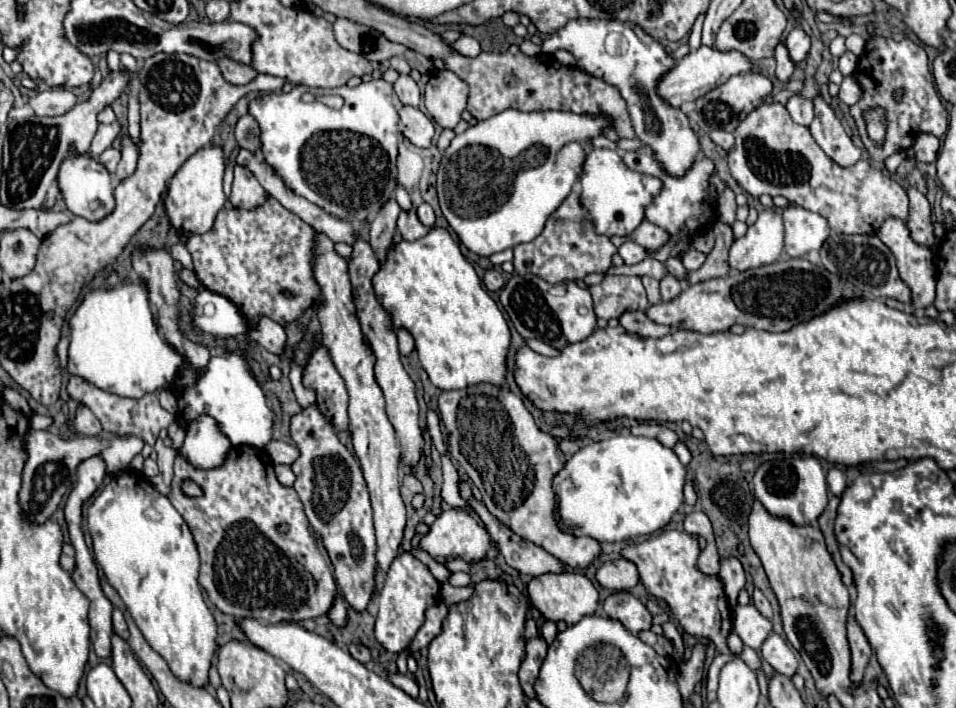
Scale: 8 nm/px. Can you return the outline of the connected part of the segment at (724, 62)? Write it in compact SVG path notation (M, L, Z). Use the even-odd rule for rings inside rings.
M700 47L696 51L690 51L686 57L682 57L674 69L670 69L670 73L666 73L666 77L662 77L662 81L658 81L658 95L670 105L670 107L682 107L688 101L696 101L698 97L706 95L708 91L712 91L714 87L722 85L728 77L738 75L738 73L746 73L752 69L752 61L748 57L744 57L738 51L728 51L722 53L718 49L712 47Z

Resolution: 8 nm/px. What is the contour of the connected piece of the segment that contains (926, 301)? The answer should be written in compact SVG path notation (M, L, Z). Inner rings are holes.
M894 217L886 219L882 223L882 227L876 231L876 235L888 245L888 249L896 257L898 273L900 273L902 281L910 287L910 293L912 293L912 309L926 309L928 305L932 305L934 297L936 297L936 263L934 263L932 251L928 247L922 247L912 241L910 231L902 219L894 219Z

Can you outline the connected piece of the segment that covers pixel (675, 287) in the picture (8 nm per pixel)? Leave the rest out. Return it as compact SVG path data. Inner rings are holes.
M666 275L664 279L661 279L660 293L664 301L670 301L670 299L674 299L674 297L676 297L680 291L682 291L682 285L680 285L680 281L678 281L676 277L672 277L672 275Z

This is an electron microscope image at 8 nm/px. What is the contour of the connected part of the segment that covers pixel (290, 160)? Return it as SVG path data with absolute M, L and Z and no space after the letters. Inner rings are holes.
M384 79L360 83L358 87L336 87L336 89L318 89L296 85L290 93L268 93L256 99L250 99L248 113L260 125L262 157L264 161L282 177L284 185L296 195L308 199L310 203L324 209L328 215L344 221L364 221L370 213L378 213L384 201L394 197L396 189L396 157L398 157L398 139L400 139L400 117L390 101L392 85ZM310 93L314 97L322 95L340 95L344 105L332 109L322 101L302 101L302 95Z

